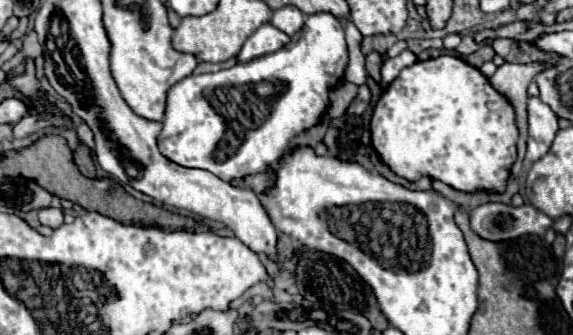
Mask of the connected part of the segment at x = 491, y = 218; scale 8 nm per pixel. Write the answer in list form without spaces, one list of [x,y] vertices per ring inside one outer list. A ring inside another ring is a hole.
[[[483,203],[479,207],[475,207],[471,211],[471,229],[487,241],[509,241],[509,239],[517,239],[521,235],[545,235],[545,231],[553,225],[553,219],[547,217],[545,213],[541,213],[539,209],[535,209],[533,205],[505,205],[505,203]]]

